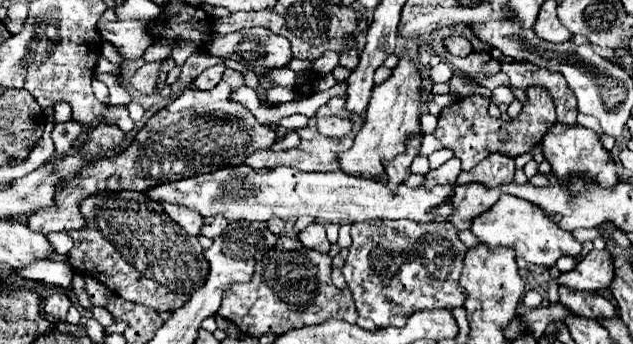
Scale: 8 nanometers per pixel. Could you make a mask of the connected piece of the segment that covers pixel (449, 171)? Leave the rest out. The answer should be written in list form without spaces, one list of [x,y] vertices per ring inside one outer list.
[[[450,158],[436,170],[426,172],[426,188],[434,188],[436,184],[454,184],[460,174],[460,160]]]

